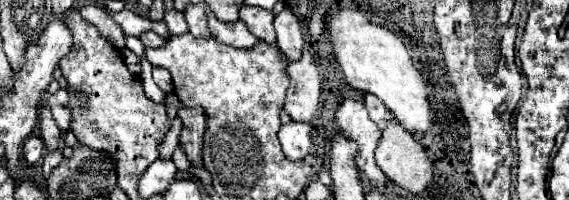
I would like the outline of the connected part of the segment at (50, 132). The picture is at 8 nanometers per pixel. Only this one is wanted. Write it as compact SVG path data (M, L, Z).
M41 108L41 120L39 120L39 130L41 130L41 138L47 146L47 150L55 150L59 148L59 138L61 138L61 132L59 128L53 124L53 118L51 118L51 112L49 108Z

